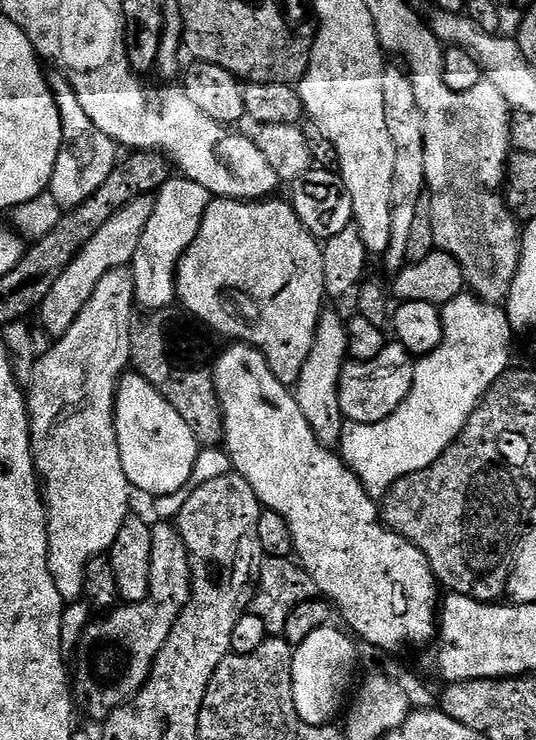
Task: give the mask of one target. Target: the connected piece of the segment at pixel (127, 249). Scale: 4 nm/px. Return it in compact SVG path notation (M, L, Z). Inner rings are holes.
M155 195L134 198L122 210L118 210L110 218L106 218L106 223L98 229L98 234L86 242L84 249L77 254L74 262L66 266L62 278L54 282L54 290L46 294L46 298L40 303L38 309L39 327L45 328L49 336L59 338L74 326L74 318L82 314L82 306L90 302L90 294L94 294L94 286L110 274L110 270L127 268L132 263L134 254L138 254L138 242L142 242L142 230L146 230L146 222L150 222L150 214L154 214Z

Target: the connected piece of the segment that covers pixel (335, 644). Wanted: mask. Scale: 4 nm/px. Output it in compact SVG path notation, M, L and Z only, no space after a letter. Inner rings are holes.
M335 626L319 628L310 634L310 638L306 638L306 642L295 645L292 653L292 689L294 706L302 722L327 724L335 721L340 703L341 708L345 703L344 691L348 688L348 679L356 664L356 648L352 645L353 637L344 632L339 632Z

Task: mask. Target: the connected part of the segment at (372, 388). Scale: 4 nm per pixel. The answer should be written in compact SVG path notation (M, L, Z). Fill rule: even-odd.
M385 343L382 354L369 360L352 360L345 363L340 374L338 402L342 406L345 421L354 424L382 422L402 406L410 386L414 382L414 358L400 344Z

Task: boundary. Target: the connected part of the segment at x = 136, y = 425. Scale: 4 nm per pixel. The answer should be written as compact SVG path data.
M135 370L125 371L116 387L116 437L122 454L122 470L126 470L126 478L135 491L137 488L152 496L172 496L189 487L201 445L190 434L190 426L186 426L178 410Z

